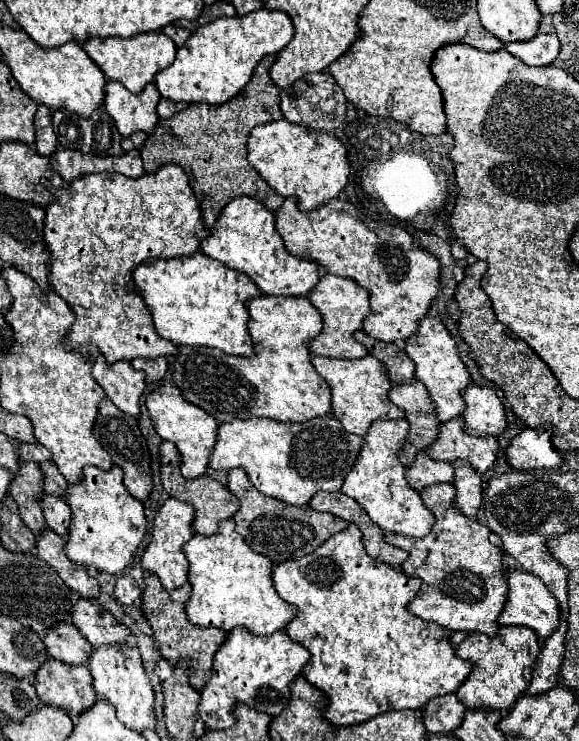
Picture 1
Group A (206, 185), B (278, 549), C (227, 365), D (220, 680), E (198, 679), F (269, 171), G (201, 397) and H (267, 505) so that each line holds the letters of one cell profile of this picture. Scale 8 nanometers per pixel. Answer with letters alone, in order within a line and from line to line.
A
B H
C G
D
E
F

